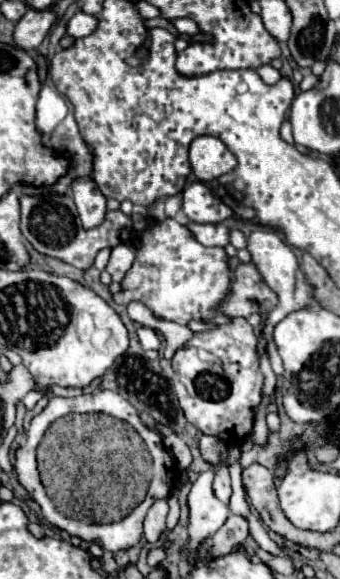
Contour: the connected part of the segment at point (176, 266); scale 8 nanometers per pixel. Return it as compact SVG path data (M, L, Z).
M163 219L143 231L135 263L123 279L125 291L117 293L115 301L121 305L139 301L157 317L187 325L191 319L213 317L215 307L227 295L229 283L229 265L223 247L205 247L181 223Z

